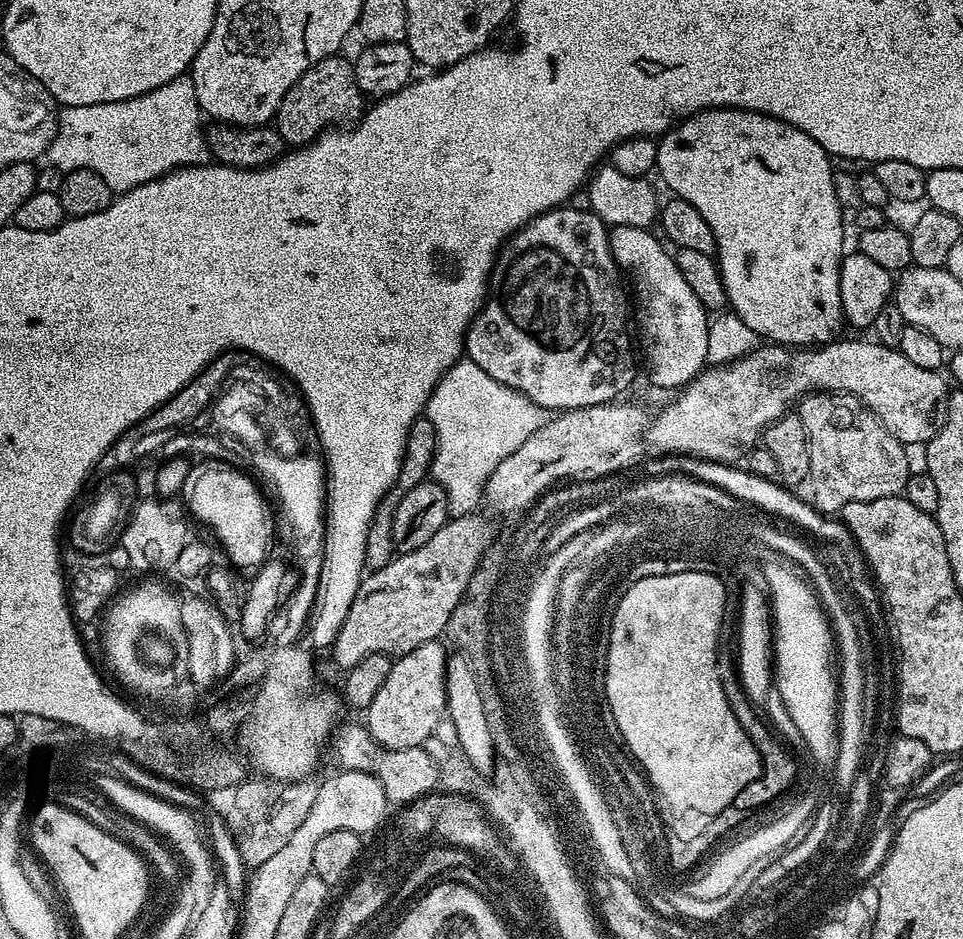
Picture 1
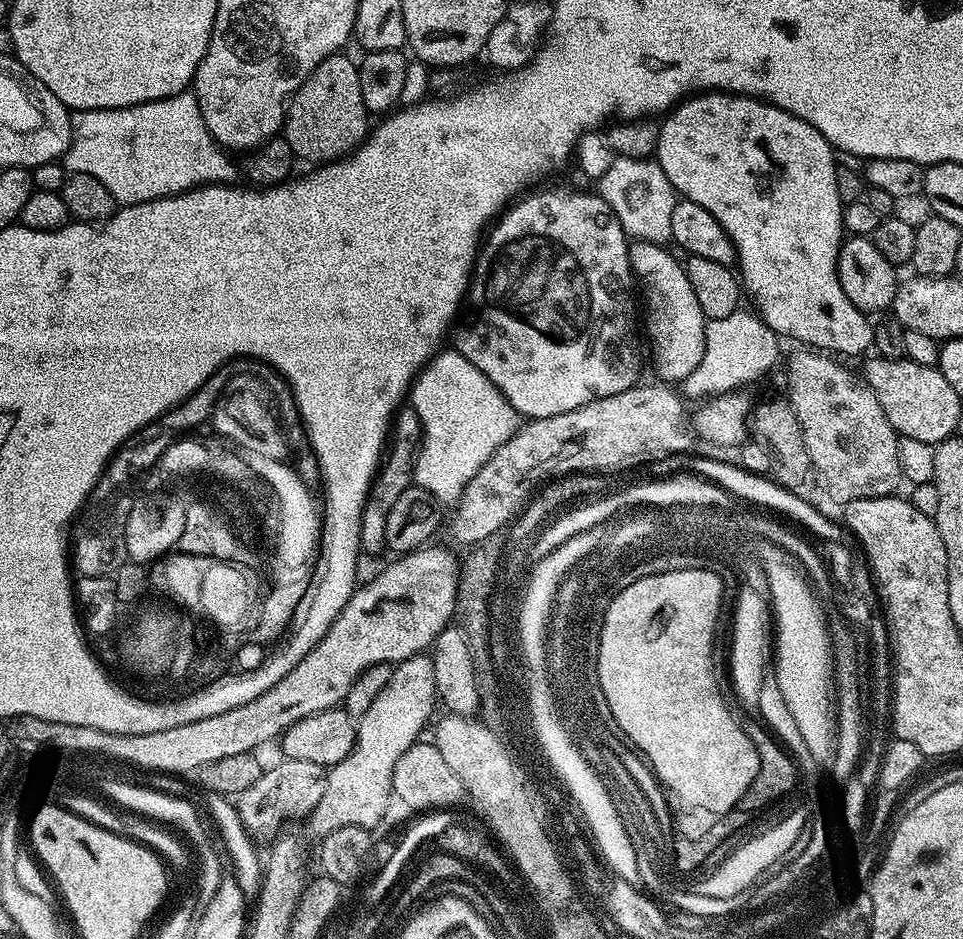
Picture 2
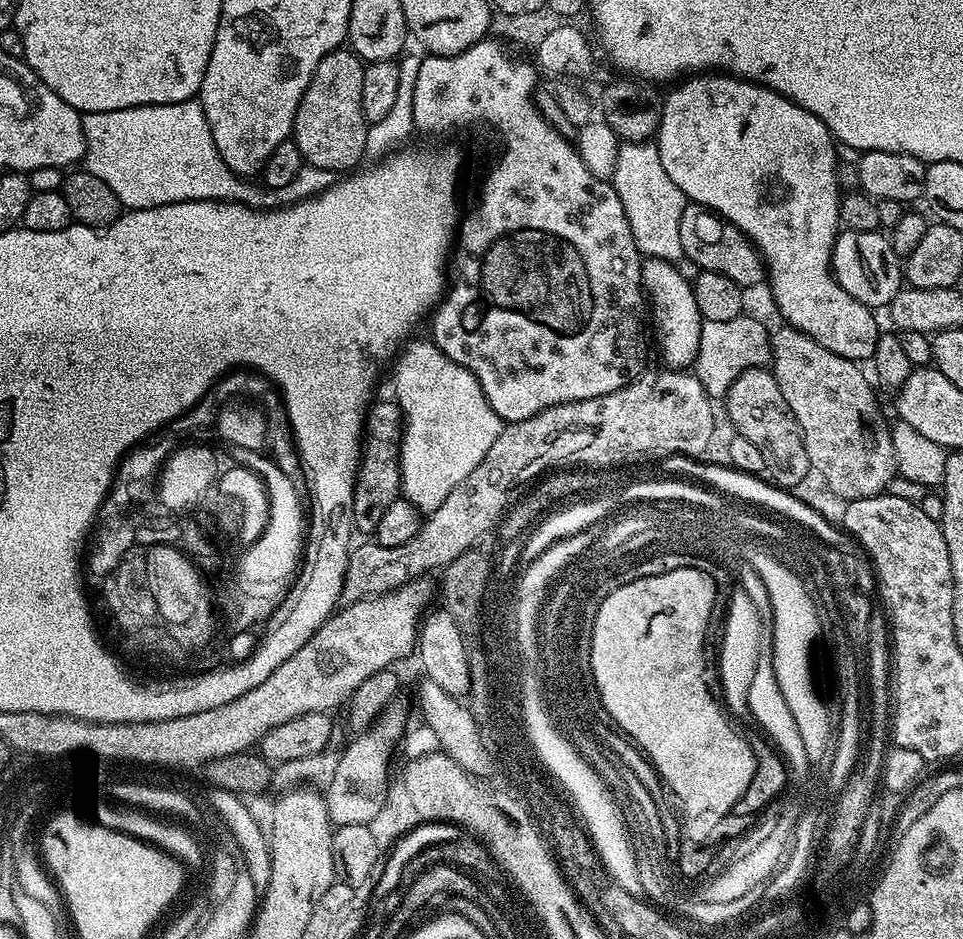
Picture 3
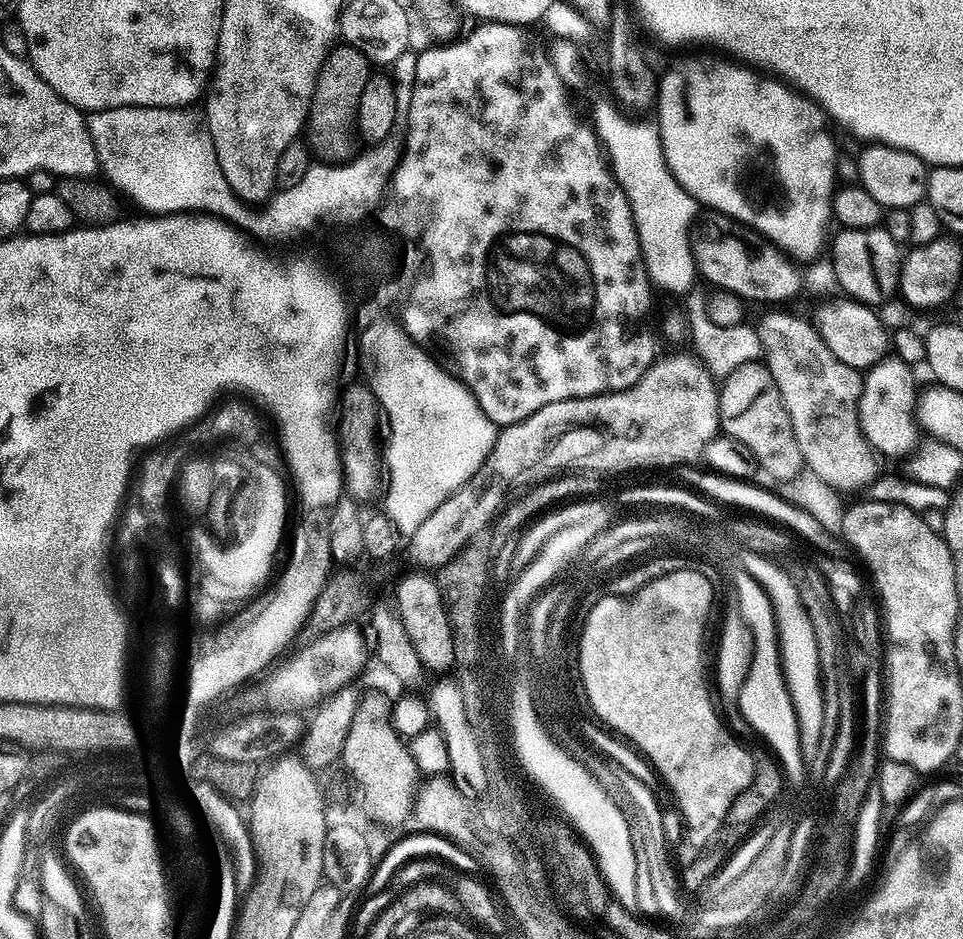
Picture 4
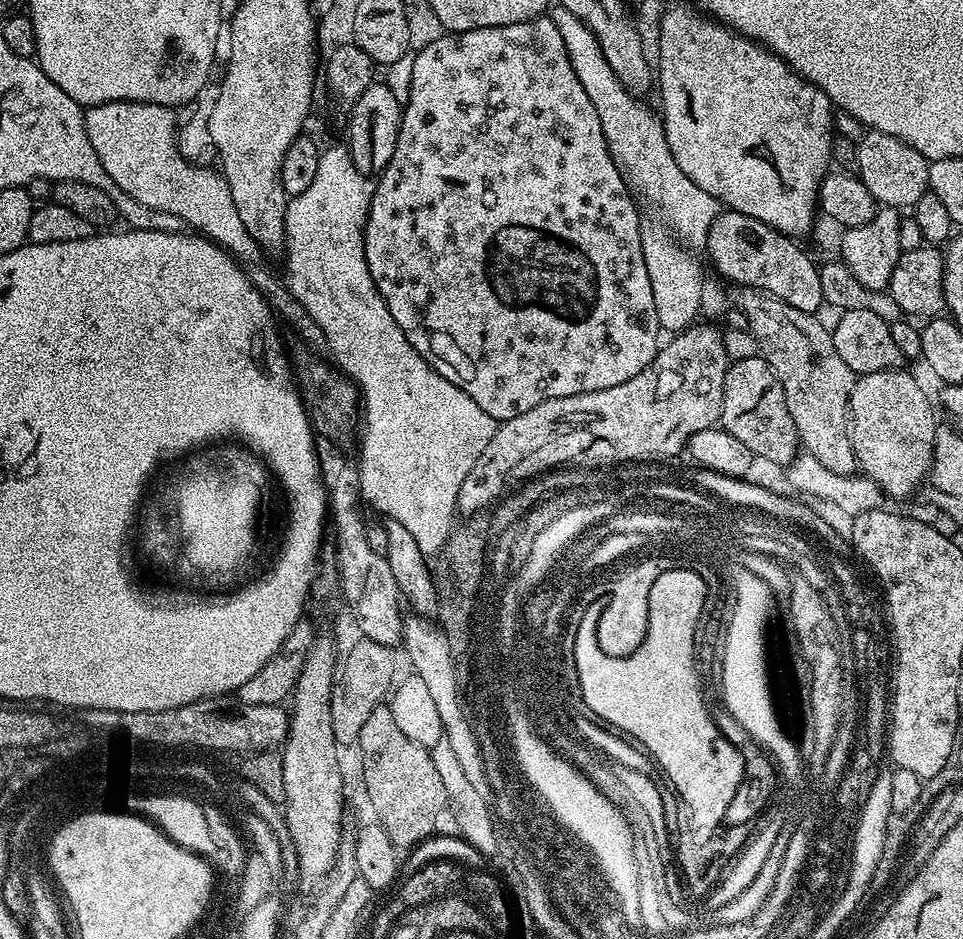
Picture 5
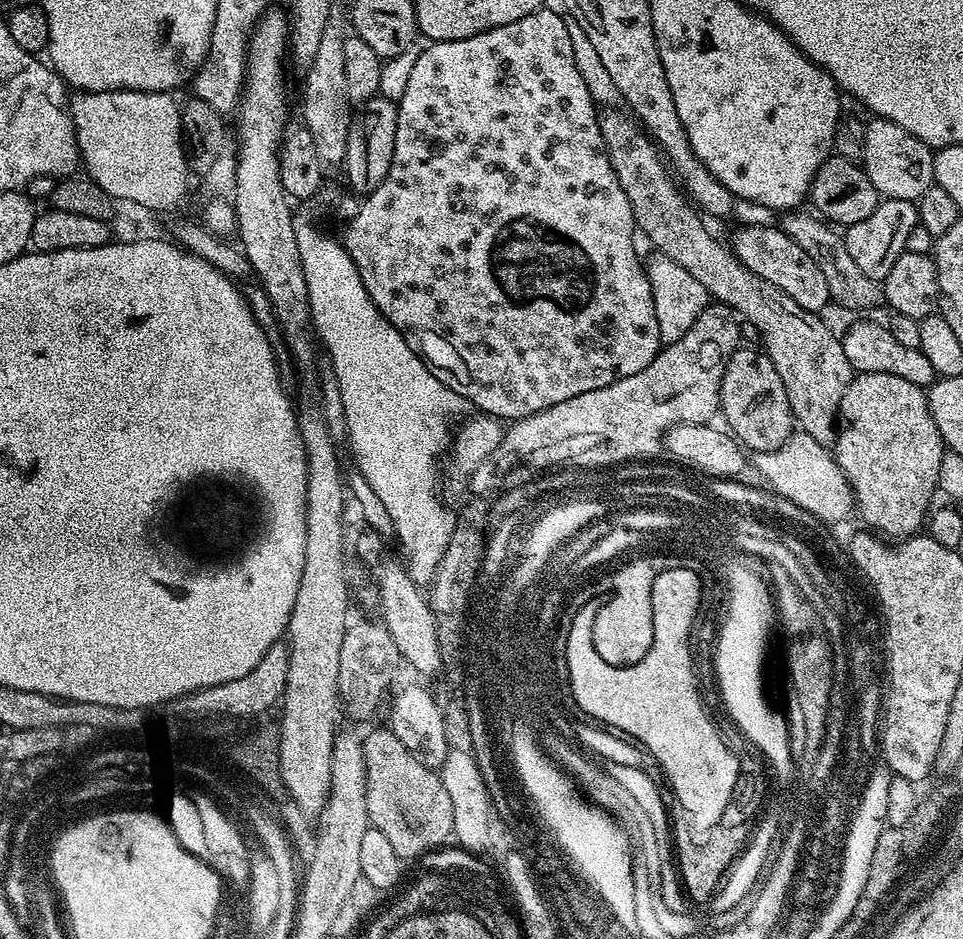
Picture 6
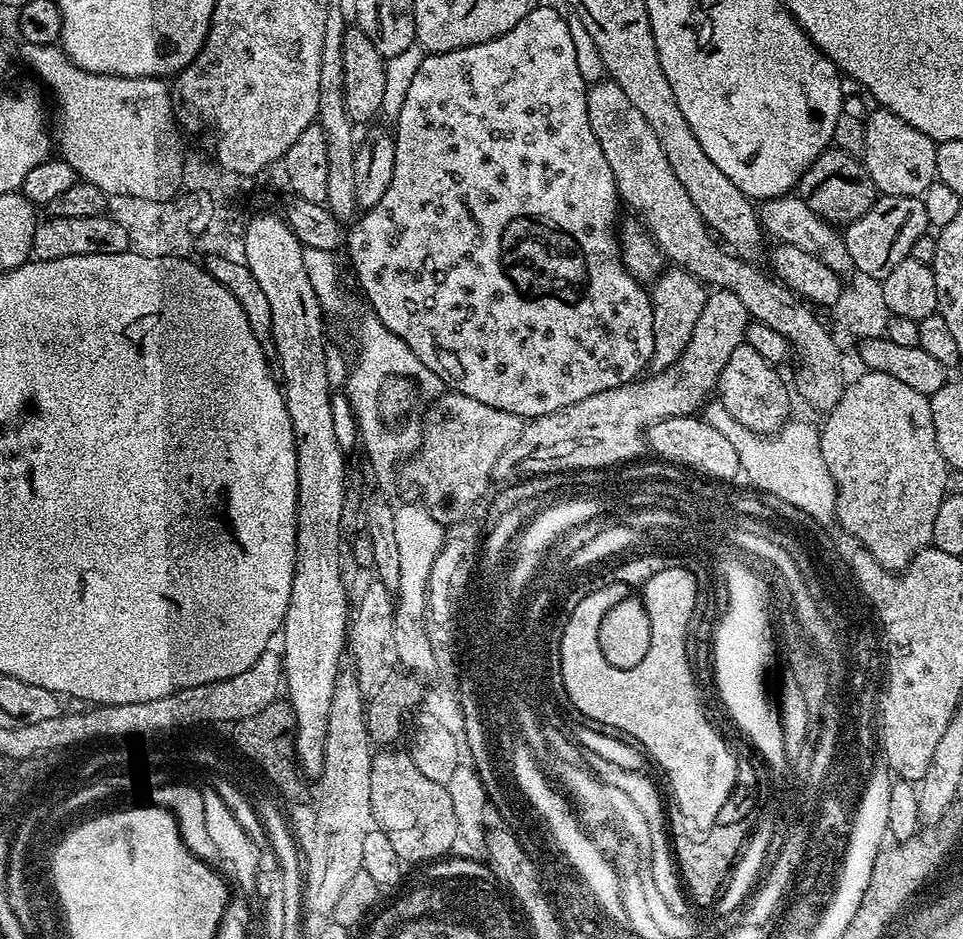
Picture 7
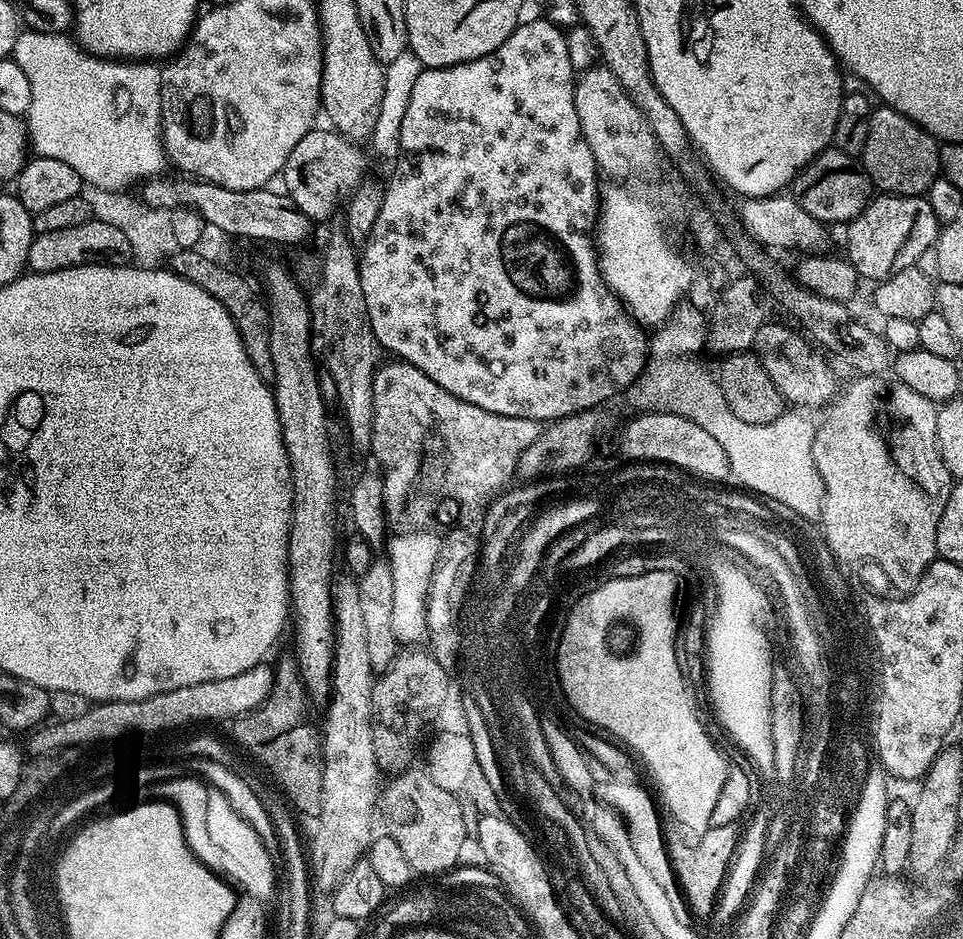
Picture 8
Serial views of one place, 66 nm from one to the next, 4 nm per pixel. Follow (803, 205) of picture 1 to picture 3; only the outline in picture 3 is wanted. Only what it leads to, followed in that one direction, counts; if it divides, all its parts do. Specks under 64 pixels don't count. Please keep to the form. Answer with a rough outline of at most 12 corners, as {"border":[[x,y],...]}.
{"border":[[727,74],[681,79],[654,145],[766,265],[789,328],[871,361],[834,279],[834,137]]}

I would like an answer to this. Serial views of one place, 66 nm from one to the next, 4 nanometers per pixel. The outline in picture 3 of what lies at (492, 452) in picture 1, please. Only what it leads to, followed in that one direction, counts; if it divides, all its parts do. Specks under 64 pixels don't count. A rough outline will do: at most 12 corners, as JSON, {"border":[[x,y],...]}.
{"border":[[431,339],[394,360],[403,499],[430,514],[494,446],[482,386]]}

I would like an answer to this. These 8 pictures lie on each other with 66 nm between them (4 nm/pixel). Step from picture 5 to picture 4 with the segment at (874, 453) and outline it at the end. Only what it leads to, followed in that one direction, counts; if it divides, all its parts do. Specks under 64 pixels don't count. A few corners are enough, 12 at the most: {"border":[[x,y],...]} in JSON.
{"border":[[892,354],[863,373],[860,425],[881,457],[914,453],[918,387]]}

